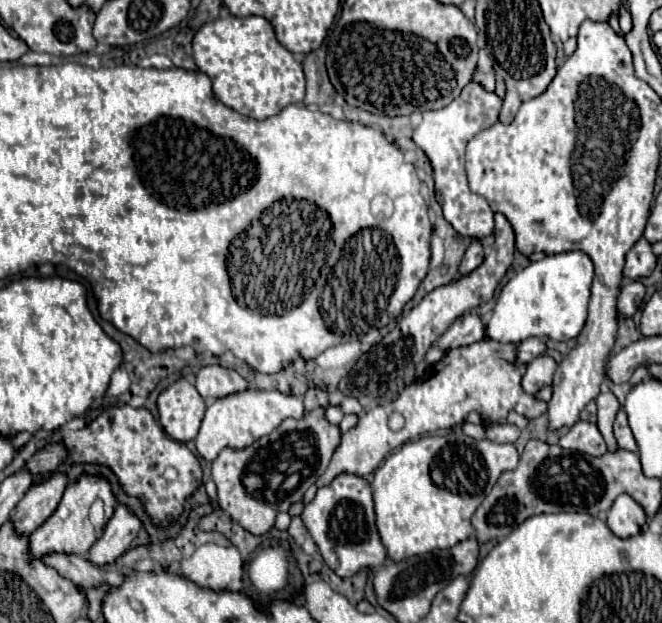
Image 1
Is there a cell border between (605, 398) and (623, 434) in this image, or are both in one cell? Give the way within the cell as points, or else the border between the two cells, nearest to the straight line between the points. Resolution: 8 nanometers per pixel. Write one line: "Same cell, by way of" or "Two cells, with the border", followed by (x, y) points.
Two cells, with the border (618, 448), (617, 440), (614, 436), (613, 427), (617, 413), (620, 411), (621, 408)

